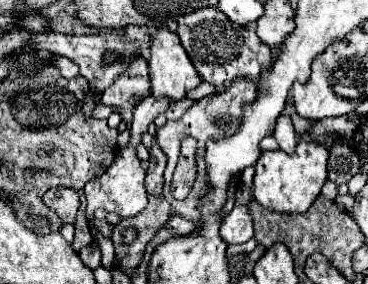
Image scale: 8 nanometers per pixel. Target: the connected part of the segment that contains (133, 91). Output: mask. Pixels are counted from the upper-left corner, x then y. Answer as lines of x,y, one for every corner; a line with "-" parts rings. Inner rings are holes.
135,58
131,66
127,68
127,74
121,74
111,88
107,88
101,96
101,102
109,108
113,108
123,122
131,122
135,106
151,96
151,78
149,78
149,66
145,58

